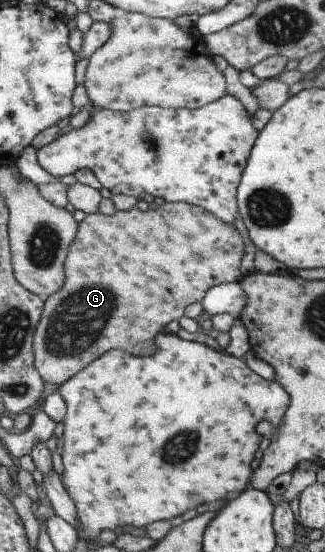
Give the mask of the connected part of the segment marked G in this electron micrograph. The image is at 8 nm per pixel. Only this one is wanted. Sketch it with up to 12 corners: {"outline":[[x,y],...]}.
{"outline":[[185,202],[86,214],[35,365],[61,386],[242,279]]}

